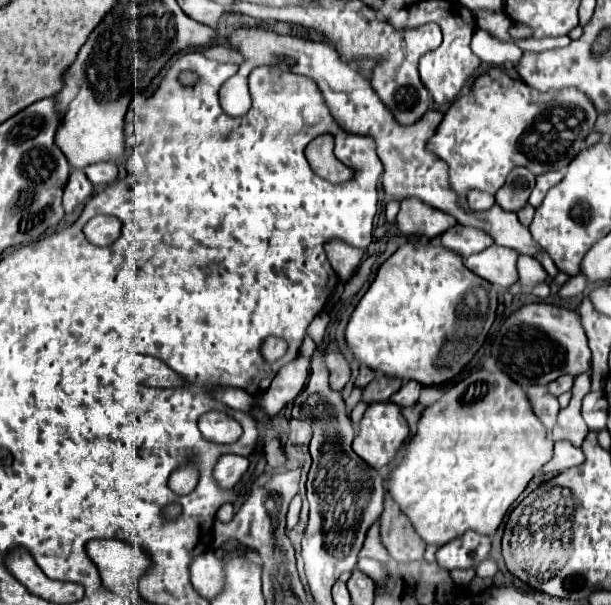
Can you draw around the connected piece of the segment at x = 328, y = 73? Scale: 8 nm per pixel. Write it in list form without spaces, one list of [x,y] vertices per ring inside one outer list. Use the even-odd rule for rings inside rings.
[[[238,29],[232,33],[230,41],[232,41],[232,47],[244,55],[244,59],[246,59],[244,63],[248,63],[248,67],[252,67],[252,69],[258,65],[272,65],[272,67],[280,67],[282,71],[290,71],[290,73],[298,73],[298,75],[306,75],[306,77],[314,79],[326,99],[326,105],[328,105],[334,121],[348,133],[370,135],[374,139],[376,153],[384,165],[382,183],[384,183],[386,195],[390,195],[394,199],[418,197],[426,205],[442,209],[444,213],[456,217],[456,221],[462,225],[484,229],[498,245],[516,249],[520,255],[530,255],[530,257],[536,255],[536,259],[546,269],[548,277],[550,279],[556,277],[558,269],[556,269],[554,261],[548,255],[544,255],[544,249],[538,243],[532,241],[528,227],[518,223],[516,213],[506,213],[498,205],[494,205],[492,209],[488,209],[484,213],[474,213],[466,201],[458,201],[456,193],[450,191],[448,177],[446,177],[448,169],[446,169],[444,161],[440,161],[436,155],[426,151],[426,141],[434,135],[438,123],[442,121],[442,113],[428,111],[414,125],[408,125],[408,127],[398,125],[394,121],[392,113],[386,111],[384,103],[370,87],[370,81],[364,75],[360,75],[356,71],[356,67],[342,61],[342,57],[334,49],[334,45],[320,43],[320,41],[306,41],[306,39],[298,39],[298,37],[290,37],[290,35],[278,35],[278,33],[264,31],[264,29]]]

